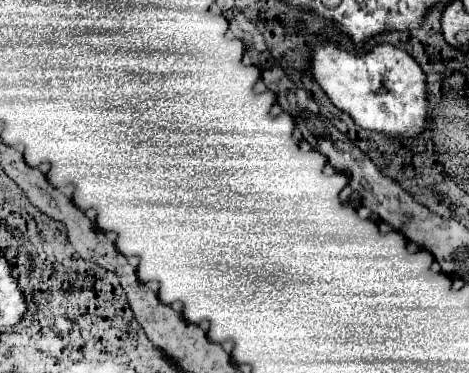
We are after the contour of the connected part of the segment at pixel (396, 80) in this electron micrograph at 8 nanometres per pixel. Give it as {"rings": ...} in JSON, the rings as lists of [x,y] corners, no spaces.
{"rings":[[[314,42],[312,76],[328,94],[332,104],[346,112],[364,130],[394,138],[412,138],[426,128],[426,74],[404,50],[382,44],[372,52],[346,52],[332,42]]]}

